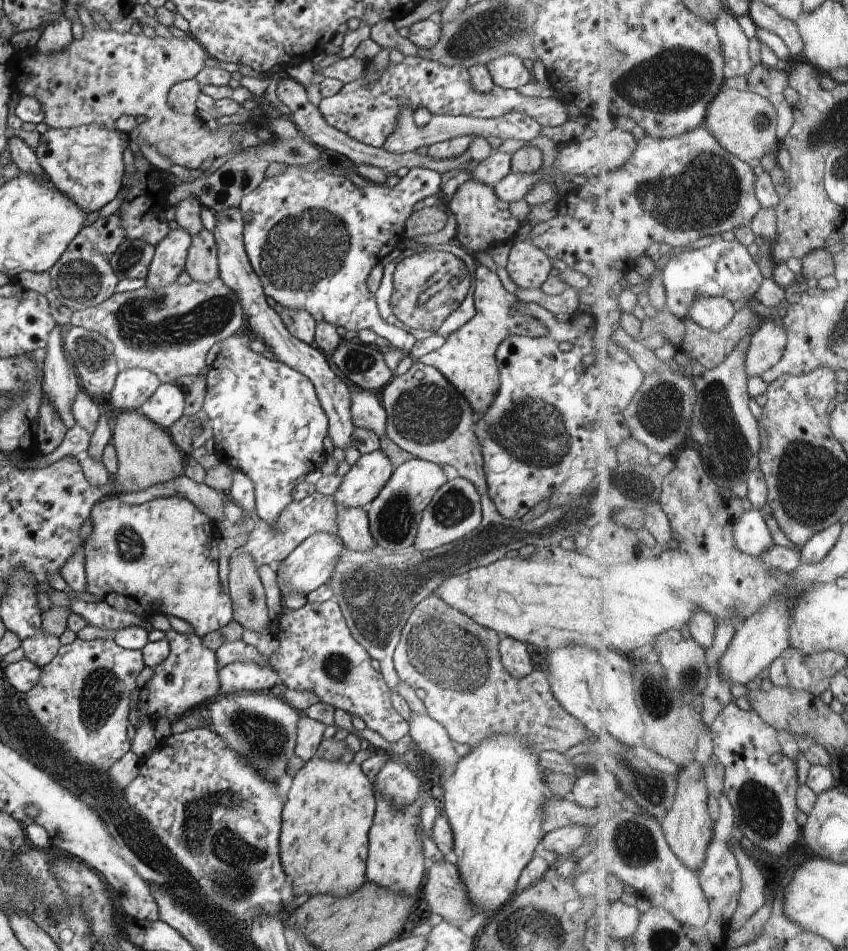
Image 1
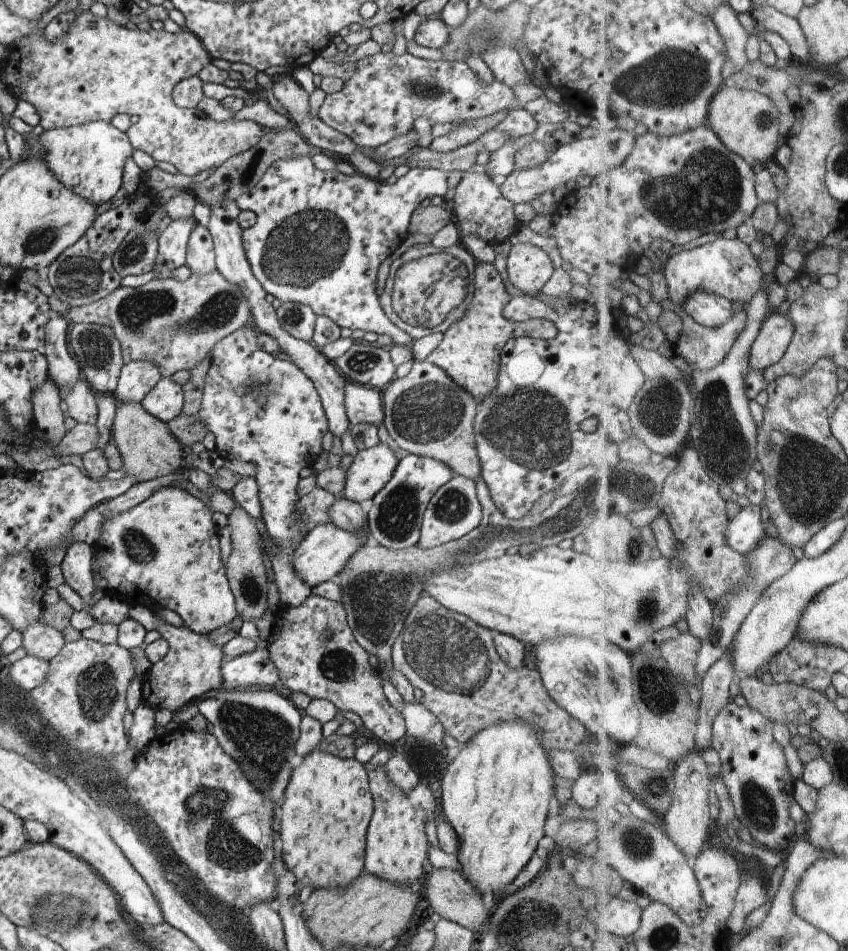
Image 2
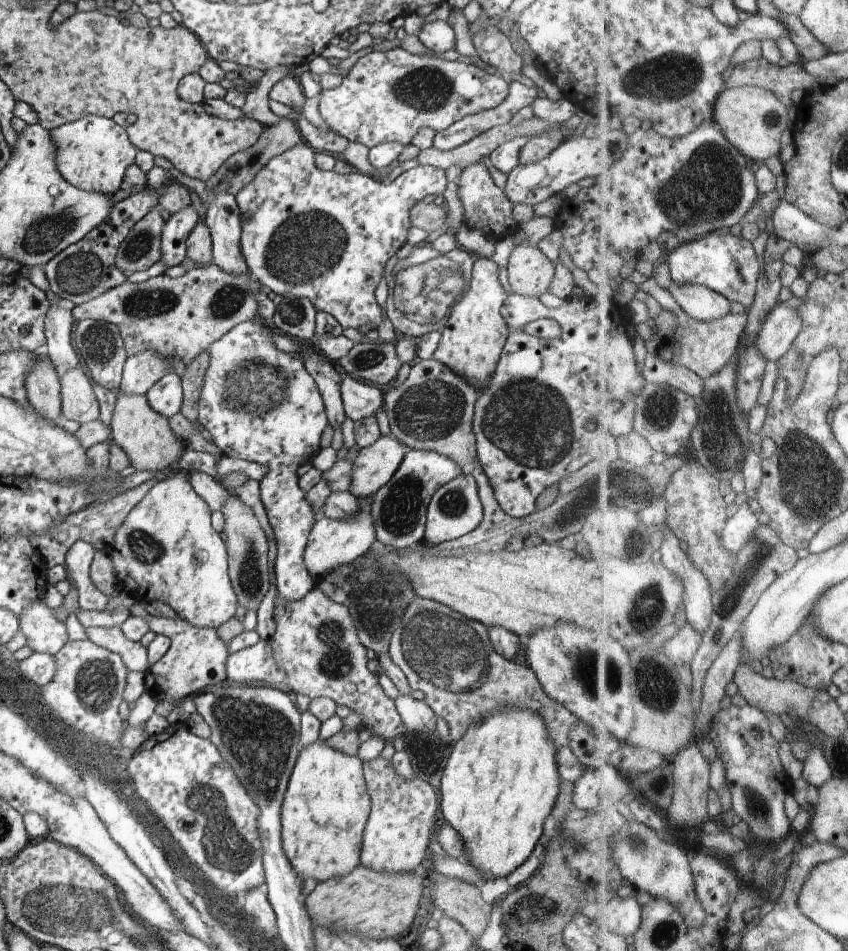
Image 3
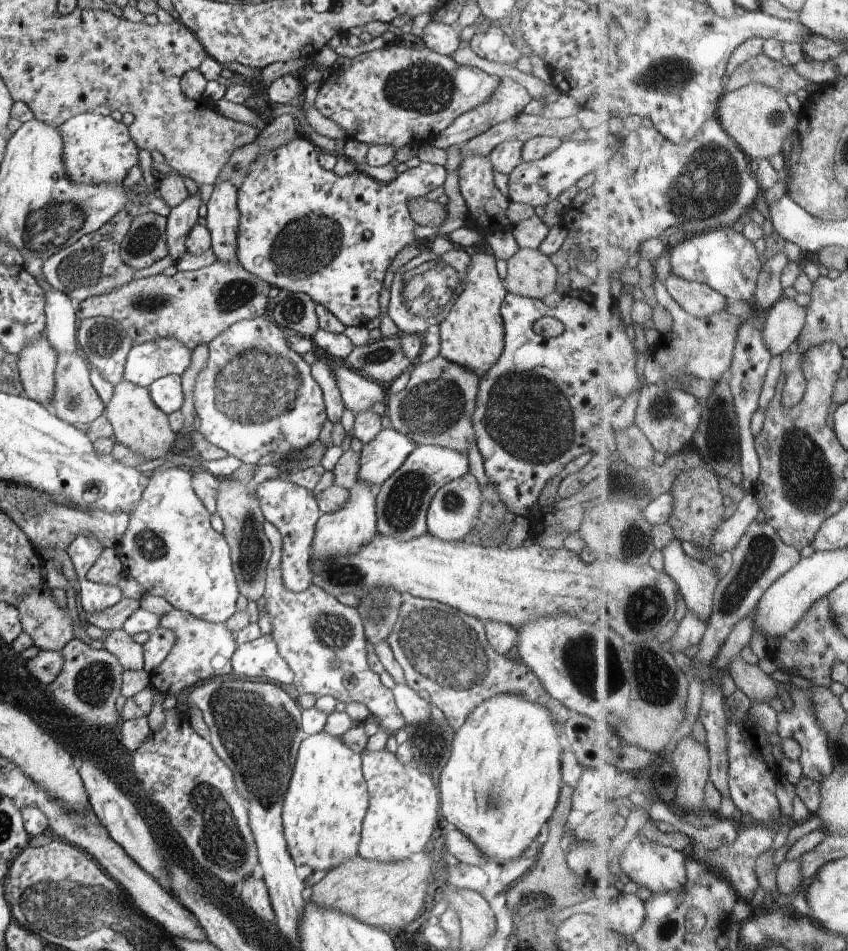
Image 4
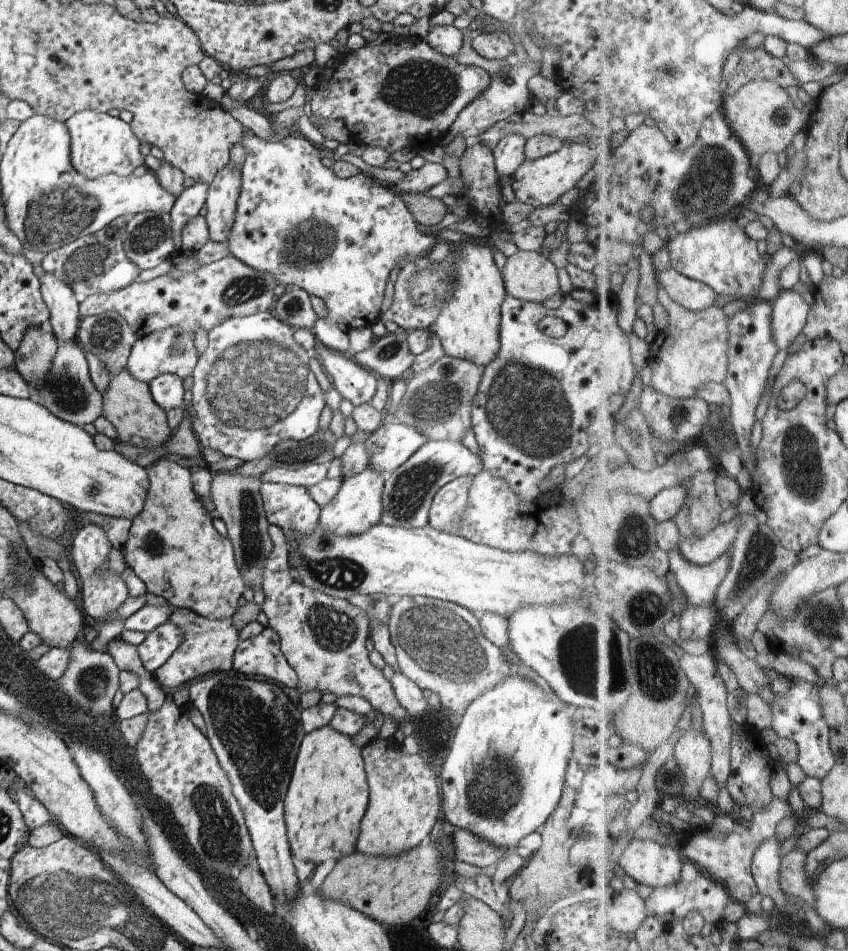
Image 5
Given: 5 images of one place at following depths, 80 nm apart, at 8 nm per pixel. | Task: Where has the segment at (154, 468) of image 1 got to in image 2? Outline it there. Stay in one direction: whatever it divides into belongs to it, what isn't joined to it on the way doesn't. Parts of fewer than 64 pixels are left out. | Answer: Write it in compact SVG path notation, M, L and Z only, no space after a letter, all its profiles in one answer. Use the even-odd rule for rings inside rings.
M141 403L118 404L111 429L111 440L122 457L125 477L135 478L136 483L143 483L184 471L185 449L174 438L169 426L144 410Z

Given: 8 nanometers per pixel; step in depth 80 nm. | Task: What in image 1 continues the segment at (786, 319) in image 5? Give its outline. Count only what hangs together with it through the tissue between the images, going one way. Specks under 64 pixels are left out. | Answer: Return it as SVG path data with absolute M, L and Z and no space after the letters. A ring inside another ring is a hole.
M764 322L753 336L747 352L747 369L751 378L762 377L784 360L790 334L784 323Z

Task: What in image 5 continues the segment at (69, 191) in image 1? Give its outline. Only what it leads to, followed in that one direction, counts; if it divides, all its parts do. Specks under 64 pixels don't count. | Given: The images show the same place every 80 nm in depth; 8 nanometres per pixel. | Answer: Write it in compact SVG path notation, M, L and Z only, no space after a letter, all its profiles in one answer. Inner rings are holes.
M86 109L73 114L65 123L70 141L70 160L74 170L89 179L97 179L109 174L122 177L132 175L144 157L140 153L139 138L135 135L134 125L128 124L120 117L108 113Z

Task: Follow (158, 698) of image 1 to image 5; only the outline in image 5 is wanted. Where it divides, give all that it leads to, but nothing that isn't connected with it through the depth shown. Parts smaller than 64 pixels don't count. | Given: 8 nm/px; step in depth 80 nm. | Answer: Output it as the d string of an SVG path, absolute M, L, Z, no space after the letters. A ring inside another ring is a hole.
M173 608L169 622L180 627L183 632L183 643L174 654L154 672L158 686L164 688L181 688L198 678L213 672L228 672L233 669L233 656L236 647L241 643L239 631L230 619L209 619L187 608Z

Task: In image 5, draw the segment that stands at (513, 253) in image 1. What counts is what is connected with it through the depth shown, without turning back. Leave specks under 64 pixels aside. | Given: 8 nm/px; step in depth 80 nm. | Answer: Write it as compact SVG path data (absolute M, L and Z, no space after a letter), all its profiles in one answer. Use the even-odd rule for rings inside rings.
M518 249L507 258L502 276L508 295L530 302L543 302L565 288L557 266L541 251Z

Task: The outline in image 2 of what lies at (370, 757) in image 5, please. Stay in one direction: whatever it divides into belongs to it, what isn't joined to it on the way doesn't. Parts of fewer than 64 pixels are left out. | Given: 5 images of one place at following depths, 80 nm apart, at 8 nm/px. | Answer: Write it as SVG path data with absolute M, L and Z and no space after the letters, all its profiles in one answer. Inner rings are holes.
M368 765L366 768L370 768L368 770L368 776L369 776L369 788L371 790L371 794L373 796L374 800L374 811L373 816L370 821L370 826L367 828L368 834L366 835L367 838L367 845L365 850L365 870L364 873L377 876L378 878L381 878L385 881L390 881L391 883L398 883L401 885L414 885L417 880L419 880L422 876L424 876L424 870L422 869L422 866L424 866L424 860L426 860L427 856L427 848L429 847L428 839L426 839L426 834L424 833L424 824L426 824L426 819L428 814L432 811L438 812L440 809L440 805L438 804L438 800L434 798L434 794L432 794L432 791L430 790L429 785L426 781L420 782L420 784L416 785L411 791L406 793L405 791L402 791L401 789L398 789L397 787L394 787L388 780L386 773L384 771L384 766L374 766L369 767Z

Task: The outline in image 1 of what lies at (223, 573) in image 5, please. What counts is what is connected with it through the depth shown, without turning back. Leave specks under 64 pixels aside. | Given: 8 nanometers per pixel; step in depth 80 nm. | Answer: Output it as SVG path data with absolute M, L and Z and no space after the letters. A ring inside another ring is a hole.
M108 496L102 501L98 501L95 507L91 510L91 533L87 536L82 548L85 554L85 573L87 580L86 592L94 595L95 602L104 601L114 608L134 613L142 618L153 613L160 613L167 617L176 616L184 622L188 622L194 627L195 634L202 638L208 633L220 630L226 626L233 619L233 602L229 594L224 594L220 587L220 580L218 579L218 561L217 561L217 544L219 536L214 534L215 527L213 522L206 516L199 512L199 510L188 500L180 497L158 497L152 499L150 502L145 501L139 505L129 505L122 502L117 496Z

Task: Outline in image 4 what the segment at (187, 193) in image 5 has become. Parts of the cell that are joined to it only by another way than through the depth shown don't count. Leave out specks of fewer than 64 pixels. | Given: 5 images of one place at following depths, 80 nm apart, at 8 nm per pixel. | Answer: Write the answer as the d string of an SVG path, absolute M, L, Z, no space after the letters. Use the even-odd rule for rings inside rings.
M198 192L196 196L189 195L187 199L184 199L184 202L171 208L170 214L167 216L166 244L168 255L174 261L180 259L187 252L186 237L192 227L201 220L198 213L200 205L200 192Z

